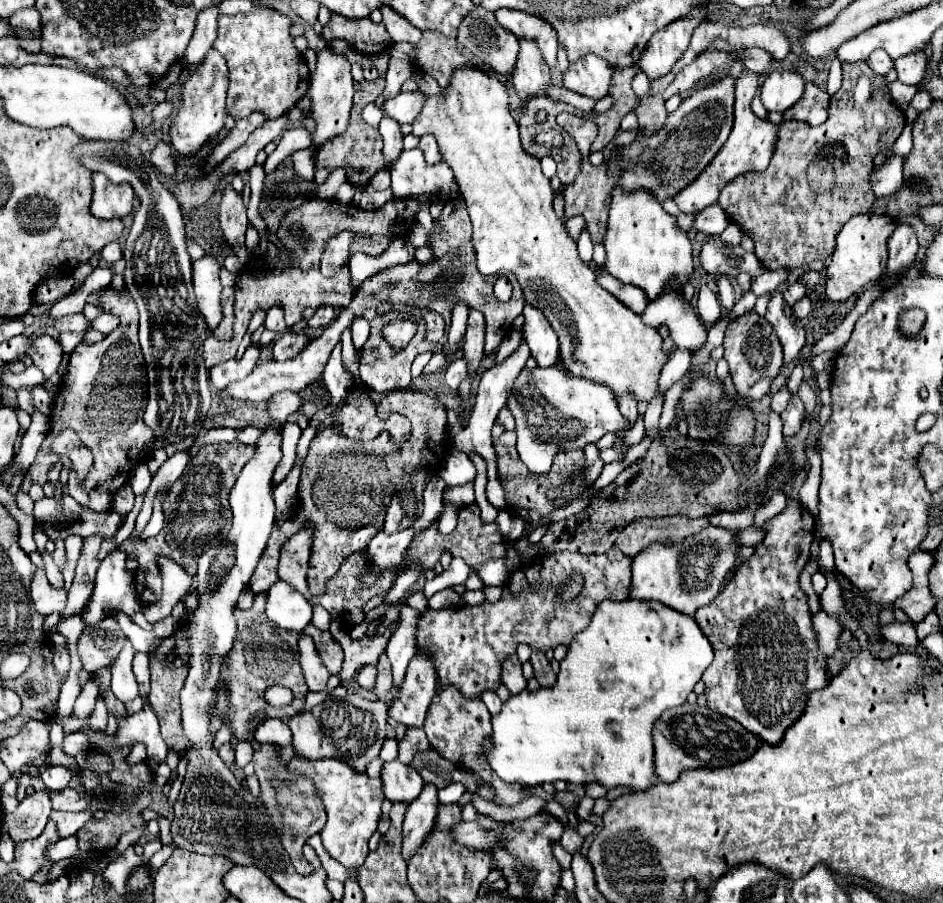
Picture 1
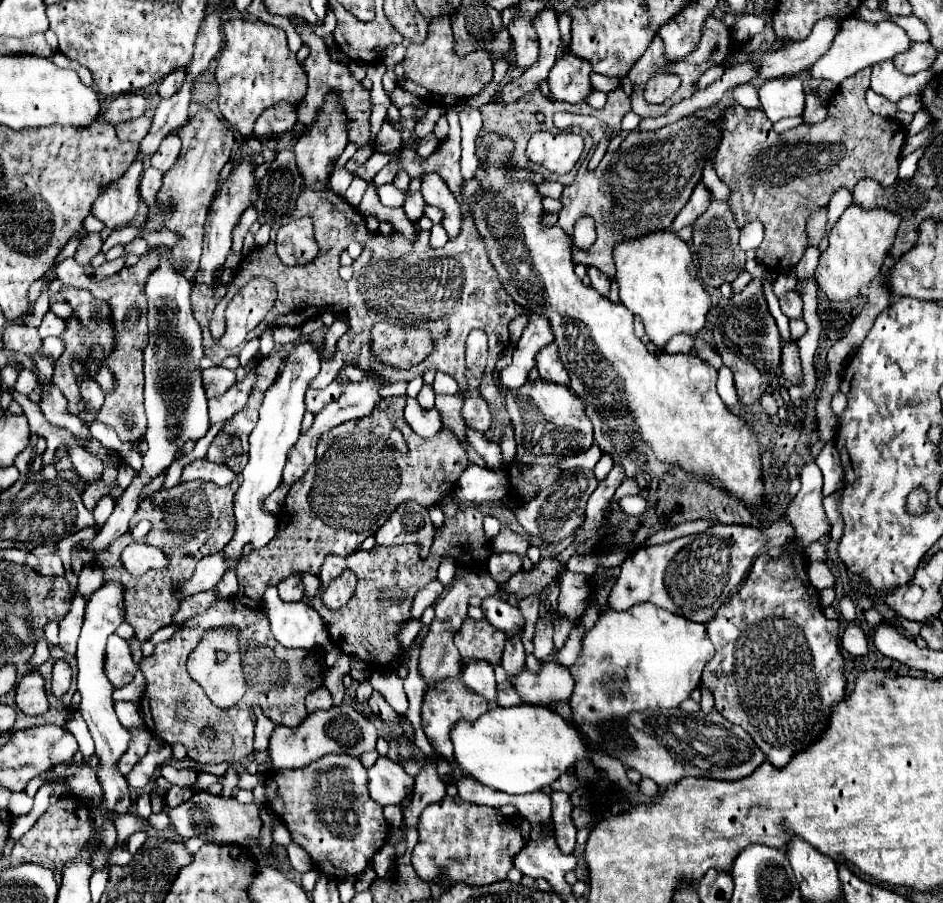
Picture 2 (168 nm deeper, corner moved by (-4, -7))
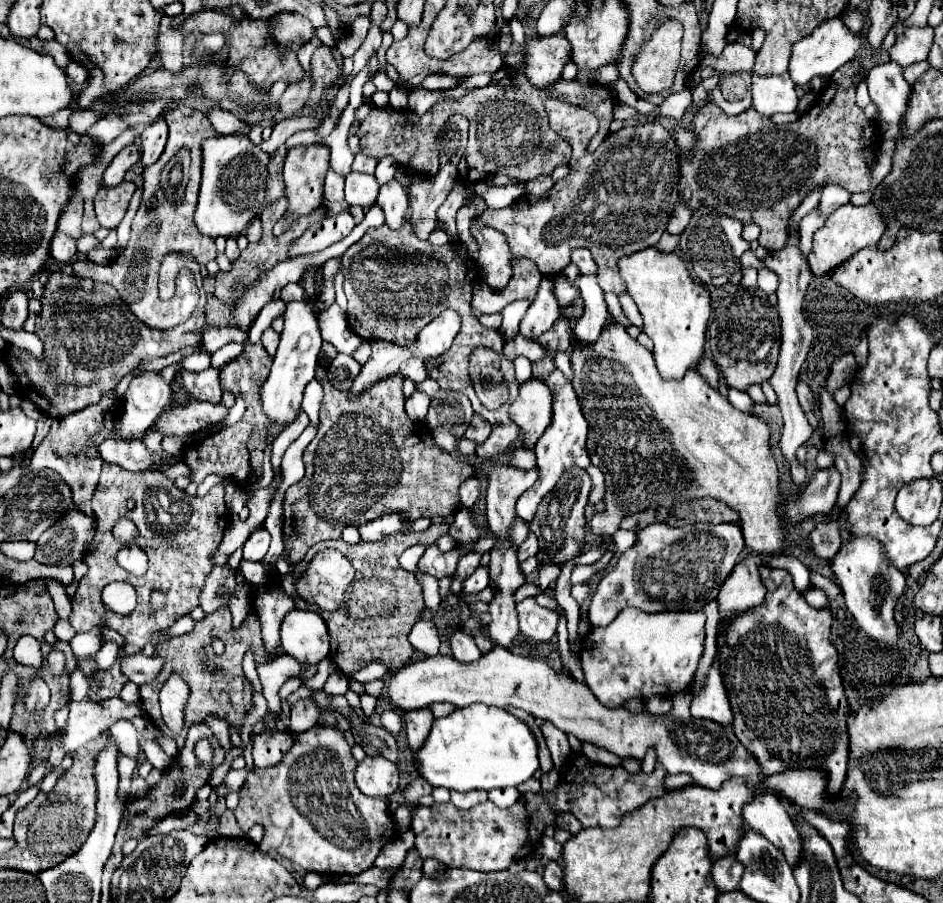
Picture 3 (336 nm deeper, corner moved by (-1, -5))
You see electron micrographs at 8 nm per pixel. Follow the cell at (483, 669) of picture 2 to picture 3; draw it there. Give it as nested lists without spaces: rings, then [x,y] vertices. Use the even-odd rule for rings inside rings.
[[[449,627],[447,637],[449,637],[449,643],[451,643],[453,657],[457,657],[459,661],[471,663],[471,661],[477,661],[477,657],[481,657],[481,651],[477,649],[475,641],[467,633],[463,633],[463,629]]]

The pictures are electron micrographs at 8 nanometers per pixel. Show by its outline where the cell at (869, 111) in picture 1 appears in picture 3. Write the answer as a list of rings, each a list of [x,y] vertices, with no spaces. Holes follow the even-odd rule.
[[[853,61],[837,69],[837,73],[833,73],[833,77],[829,79],[827,87],[821,89],[811,109],[795,123],[787,125],[775,125],[769,117],[761,117],[753,107],[735,117],[727,117],[723,109],[705,103],[693,115],[693,121],[687,127],[695,133],[697,143],[689,157],[679,155],[679,195],[689,205],[689,209],[697,211],[701,205],[705,205],[741,223],[755,223],[761,227],[759,245],[767,247],[769,251],[777,251],[787,241],[789,217],[815,187],[835,183],[847,191],[867,191],[871,183],[873,153],[863,153],[861,133],[867,125],[873,123],[855,103],[855,87],[851,85],[851,77],[859,69],[861,65]]]

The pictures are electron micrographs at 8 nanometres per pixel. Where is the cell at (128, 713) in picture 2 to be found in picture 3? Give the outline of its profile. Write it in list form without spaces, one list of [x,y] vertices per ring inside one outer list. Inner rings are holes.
[[[117,721],[117,725],[113,725],[111,729],[111,737],[115,739],[119,753],[137,759],[139,757],[139,743],[137,743],[137,733],[133,729],[133,725],[129,725],[127,721]]]

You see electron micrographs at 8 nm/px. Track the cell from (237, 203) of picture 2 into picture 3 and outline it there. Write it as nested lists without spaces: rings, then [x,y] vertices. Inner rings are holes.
[[[245,135],[209,137],[201,143],[201,189],[195,211],[195,225],[203,235],[235,237],[249,227],[249,223],[265,207],[267,189],[267,163],[269,153],[251,143]]]

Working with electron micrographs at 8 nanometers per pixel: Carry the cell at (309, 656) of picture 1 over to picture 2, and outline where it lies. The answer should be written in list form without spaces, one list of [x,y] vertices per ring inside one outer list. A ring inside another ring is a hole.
[[[318,687],[316,691],[312,691],[306,697],[306,709],[308,709],[308,713],[312,713],[316,709],[328,709],[328,707],[332,707],[332,693],[326,687]]]

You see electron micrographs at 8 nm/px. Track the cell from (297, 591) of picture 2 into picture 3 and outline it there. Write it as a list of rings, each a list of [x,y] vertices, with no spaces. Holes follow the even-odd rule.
[[[265,589],[261,591],[255,601],[257,617],[261,621],[261,637],[263,637],[263,647],[269,657],[277,655],[277,649],[281,647],[279,641],[279,627],[283,617],[289,613],[289,609],[295,609],[293,599],[285,595],[281,589]]]

